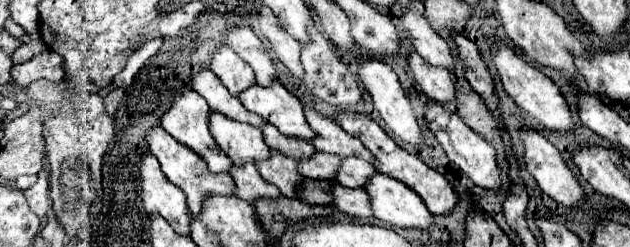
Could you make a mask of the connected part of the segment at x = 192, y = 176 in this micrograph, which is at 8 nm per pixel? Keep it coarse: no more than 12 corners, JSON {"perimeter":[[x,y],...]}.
{"perimeter":[[163,127],[145,135],[165,177],[187,197],[191,215],[205,195],[231,195],[227,173],[207,171],[203,157]]}

